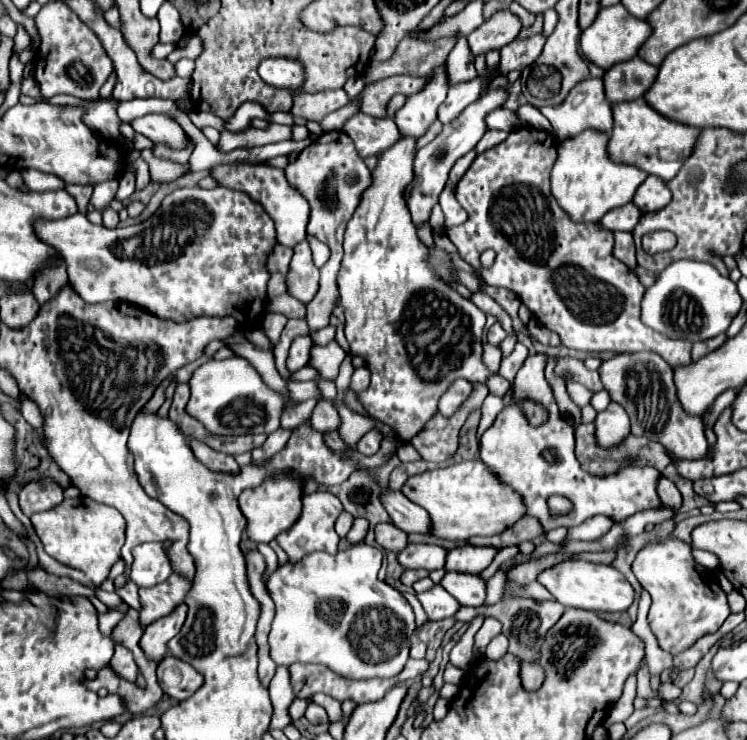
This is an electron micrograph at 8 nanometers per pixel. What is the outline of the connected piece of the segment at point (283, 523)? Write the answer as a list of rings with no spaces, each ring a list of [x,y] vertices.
[[[273,474],[273,478],[265,478],[261,486],[247,488],[239,496],[239,506],[243,516],[247,518],[247,534],[253,542],[271,542],[277,534],[285,532],[293,522],[297,522],[301,514],[301,496],[303,496],[301,478],[293,478],[293,474]]]

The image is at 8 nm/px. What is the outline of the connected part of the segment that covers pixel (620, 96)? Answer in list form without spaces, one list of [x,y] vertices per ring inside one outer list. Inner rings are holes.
[[[639,56],[609,68],[605,78],[603,78],[607,98],[613,104],[641,98],[651,88],[651,84],[655,82],[657,72],[659,72],[657,66],[645,62]]]

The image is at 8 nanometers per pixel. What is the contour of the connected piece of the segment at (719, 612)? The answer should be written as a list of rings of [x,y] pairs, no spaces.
[[[673,538],[663,540],[661,544],[645,546],[633,566],[631,566],[639,584],[651,594],[649,608],[649,626],[659,642],[659,646],[671,654],[679,654],[691,648],[701,636],[717,632],[725,618],[731,614],[727,596],[713,580],[713,572],[699,566],[691,556],[691,546]]]

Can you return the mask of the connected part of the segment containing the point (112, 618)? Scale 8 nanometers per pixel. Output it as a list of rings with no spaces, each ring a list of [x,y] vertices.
[[[105,612],[105,614],[97,614],[99,616],[99,630],[105,634],[105,636],[109,636],[111,634],[111,630],[113,630],[113,624],[115,622],[119,622],[123,616],[121,616],[123,612]]]

